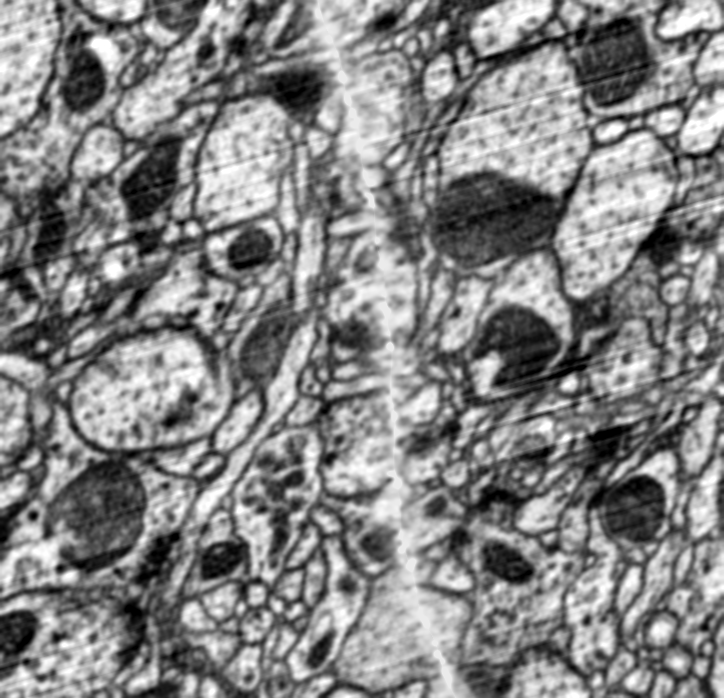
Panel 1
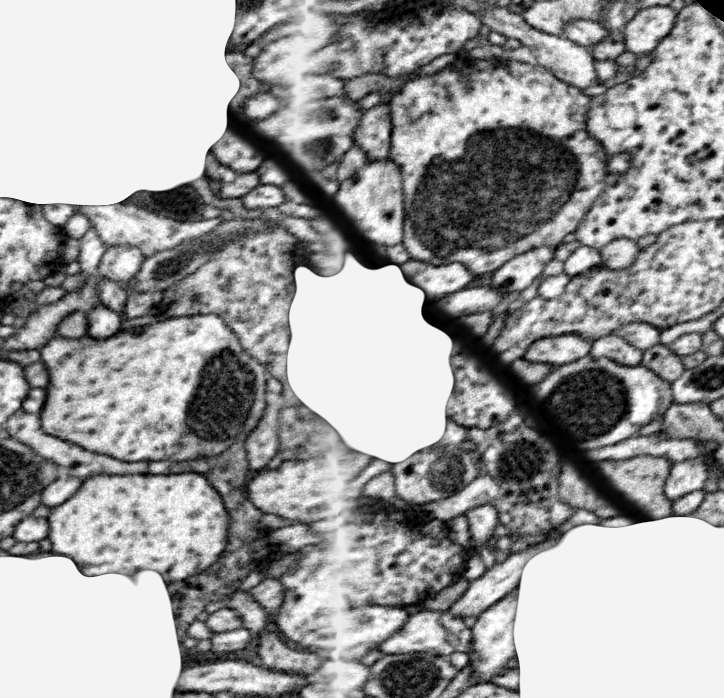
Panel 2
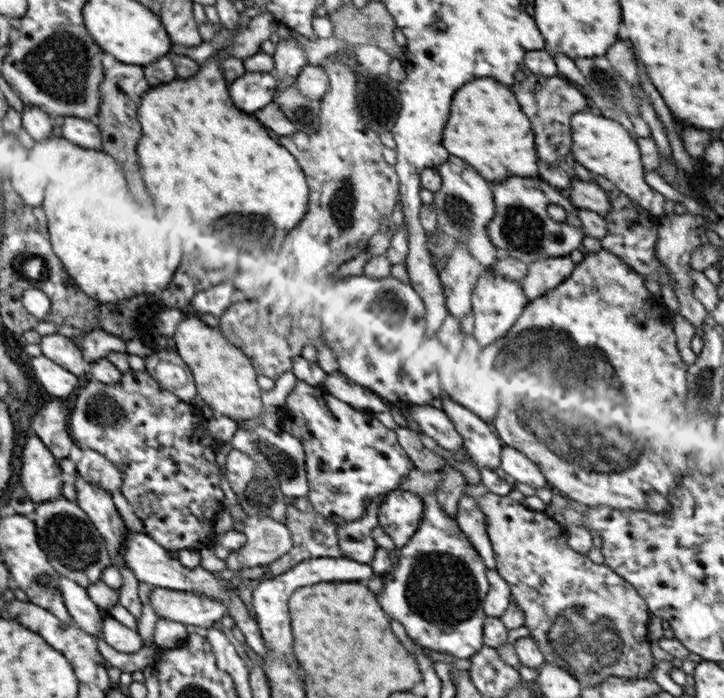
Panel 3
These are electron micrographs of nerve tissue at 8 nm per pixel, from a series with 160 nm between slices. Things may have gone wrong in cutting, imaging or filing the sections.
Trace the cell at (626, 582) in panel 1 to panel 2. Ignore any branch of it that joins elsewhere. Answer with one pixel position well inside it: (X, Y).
(439, 632)

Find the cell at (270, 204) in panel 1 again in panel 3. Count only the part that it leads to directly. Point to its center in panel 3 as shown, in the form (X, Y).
(486, 127)

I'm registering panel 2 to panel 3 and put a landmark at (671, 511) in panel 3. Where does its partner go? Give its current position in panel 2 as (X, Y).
(635, 155)

